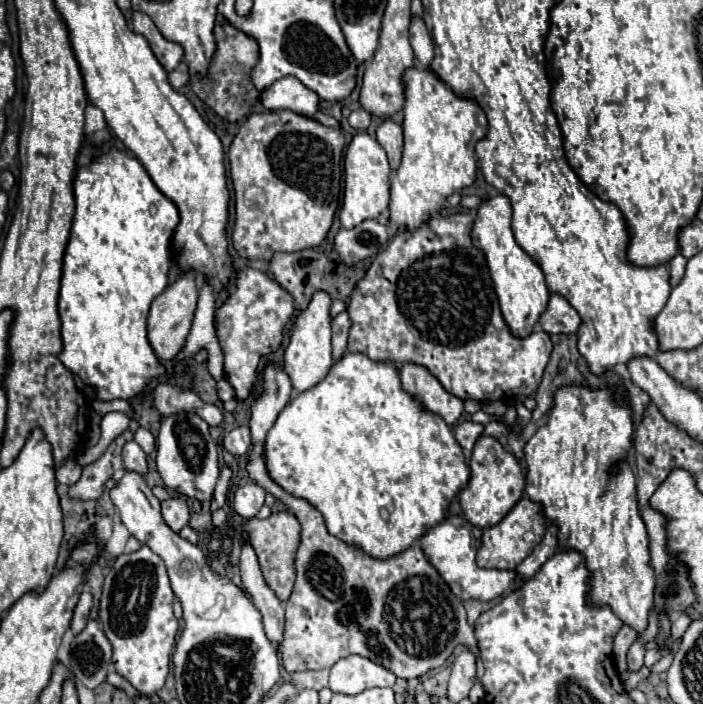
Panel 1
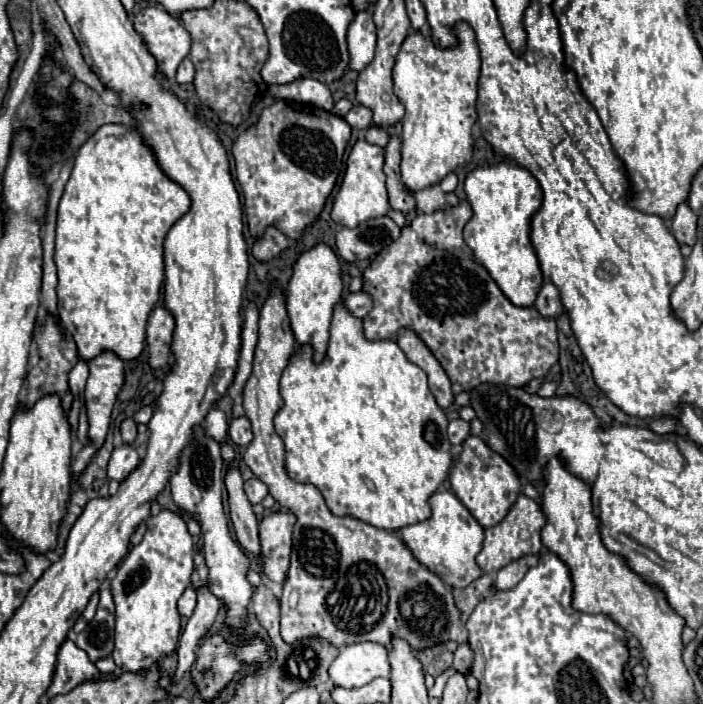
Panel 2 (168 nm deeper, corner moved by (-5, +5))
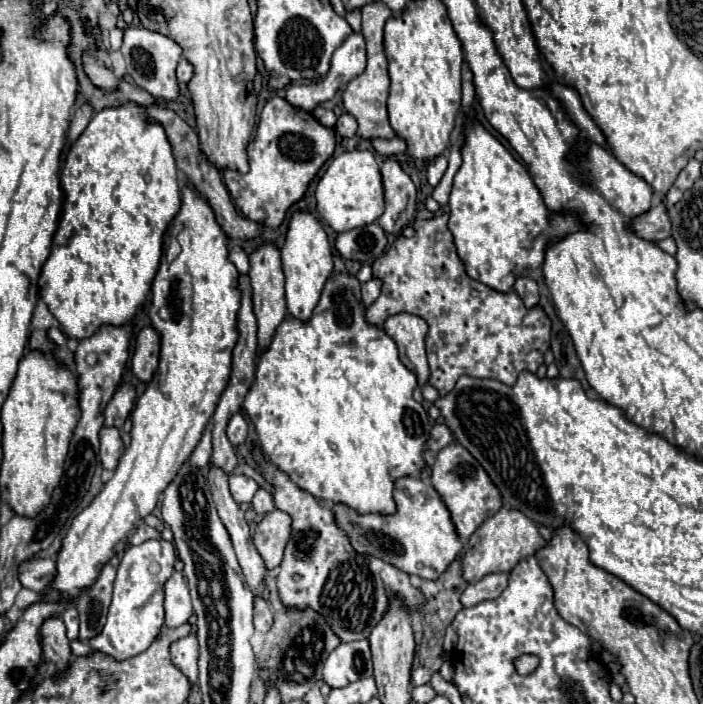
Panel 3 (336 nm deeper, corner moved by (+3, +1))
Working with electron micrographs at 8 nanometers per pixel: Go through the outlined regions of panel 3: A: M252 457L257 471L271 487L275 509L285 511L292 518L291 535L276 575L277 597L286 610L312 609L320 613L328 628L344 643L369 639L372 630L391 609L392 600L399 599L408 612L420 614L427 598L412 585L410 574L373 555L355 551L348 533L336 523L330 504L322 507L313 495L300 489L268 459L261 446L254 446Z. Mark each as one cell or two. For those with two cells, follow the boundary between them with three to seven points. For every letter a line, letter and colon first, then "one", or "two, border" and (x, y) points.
A: one

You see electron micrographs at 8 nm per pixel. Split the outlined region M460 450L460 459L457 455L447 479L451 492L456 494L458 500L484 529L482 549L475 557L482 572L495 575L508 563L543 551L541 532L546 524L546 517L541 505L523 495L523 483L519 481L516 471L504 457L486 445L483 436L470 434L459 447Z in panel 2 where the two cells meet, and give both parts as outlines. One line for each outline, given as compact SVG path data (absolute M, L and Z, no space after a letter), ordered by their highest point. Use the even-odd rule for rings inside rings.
M470 434L459 447L459 451L460 450L462 450L460 459L458 459L457 455L447 478L451 485L451 492L456 494L458 500L470 511L472 517L478 521L483 529L497 525L506 517L508 510L512 508L519 494L522 493L523 483L519 481L516 471L504 460L504 457L495 453L486 445L483 436L478 437Z
M523 493L519 494L506 517L497 525L484 529L484 542L481 551L476 554L476 564L483 573L495 575L502 567L506 567L512 561L517 561L526 555L539 554L544 550L541 542L544 524L546 524L546 517L541 505L537 505L535 501Z

